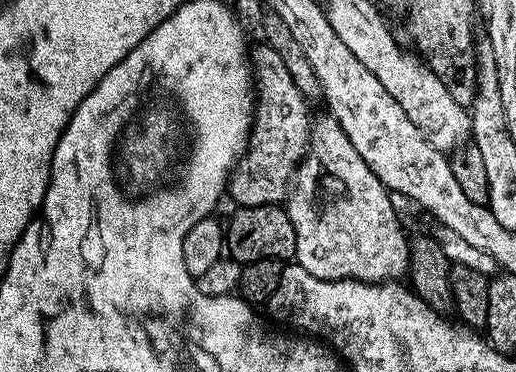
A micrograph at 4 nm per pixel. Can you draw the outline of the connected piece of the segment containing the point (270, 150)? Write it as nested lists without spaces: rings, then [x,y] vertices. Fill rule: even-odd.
[[[259,44],[256,50],[254,47],[253,82],[257,87],[257,109],[253,114],[249,145],[231,171],[226,189],[239,208],[286,203],[295,171],[308,153],[311,140],[313,118],[307,115],[309,103],[297,92],[297,84],[293,84],[293,76],[289,76],[281,55],[266,44]]]

